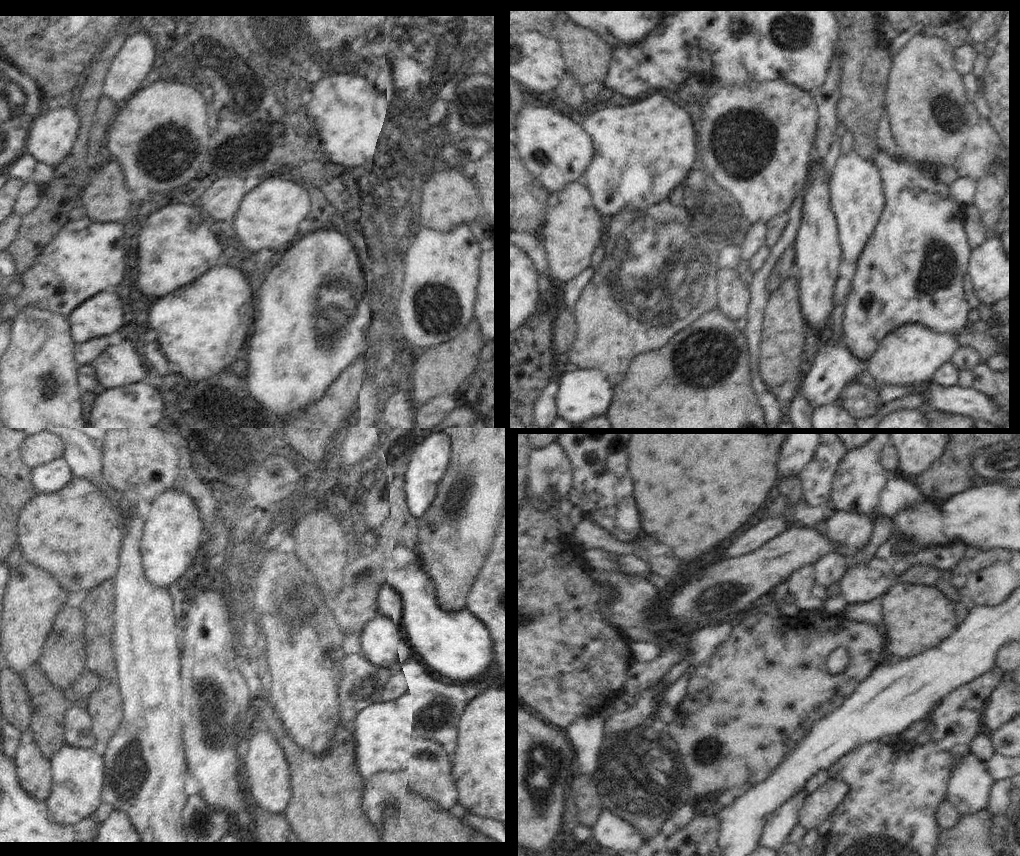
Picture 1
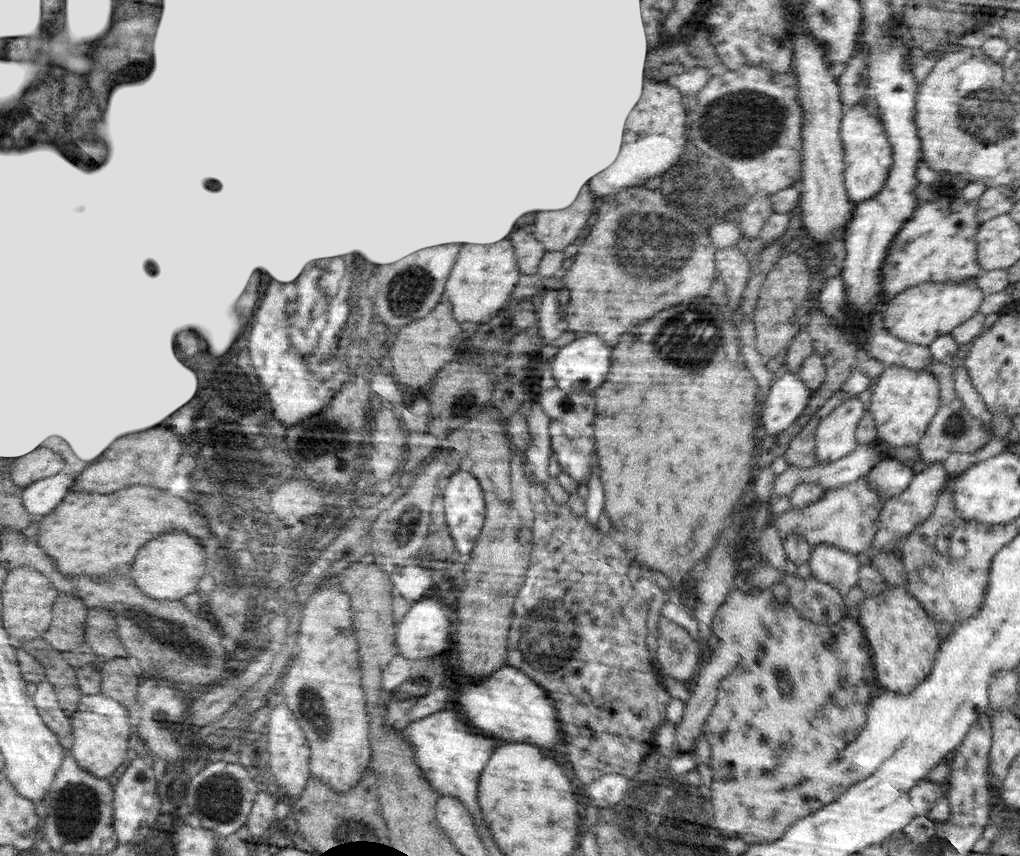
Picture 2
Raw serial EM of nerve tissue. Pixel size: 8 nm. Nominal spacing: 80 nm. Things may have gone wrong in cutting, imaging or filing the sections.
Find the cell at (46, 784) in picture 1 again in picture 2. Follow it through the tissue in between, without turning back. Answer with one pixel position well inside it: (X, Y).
(47, 704)

